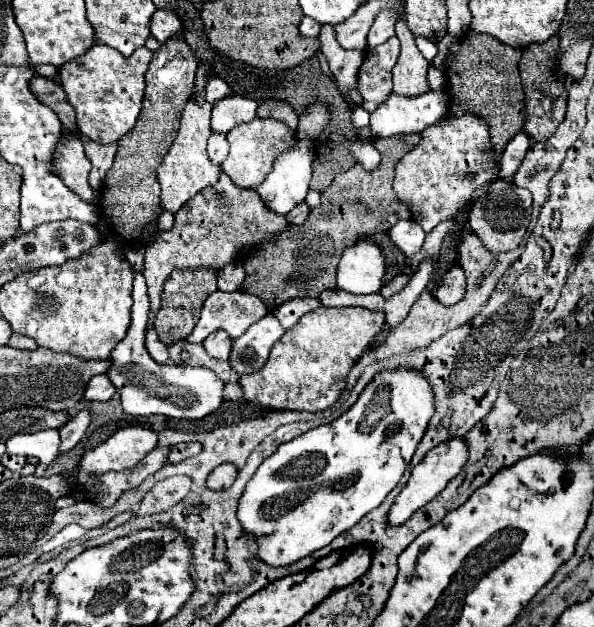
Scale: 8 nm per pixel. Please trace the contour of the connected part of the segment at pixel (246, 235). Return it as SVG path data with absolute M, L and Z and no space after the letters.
M221 170L217 184L215 186L207 186L199 194L195 194L189 202L185 202L185 206L181 206L179 212L175 214L173 228L167 230L167 232L161 232L155 238L155 242L145 248L145 270L143 270L143 276L147 278L147 288L149 288L149 298L151 298L149 326L153 324L153 314L157 312L157 306L159 306L159 298L161 298L161 292L163 292L163 282L169 278L169 274L175 268L201 268L201 266L207 266L207 268L223 270L225 264L235 262L235 258L239 260L239 256L241 256L241 262L245 258L249 258L251 252L255 252L265 240L273 238L275 234L283 232L285 228L287 228L285 216L269 210L267 204L259 198L259 194L253 188L239 188Z

